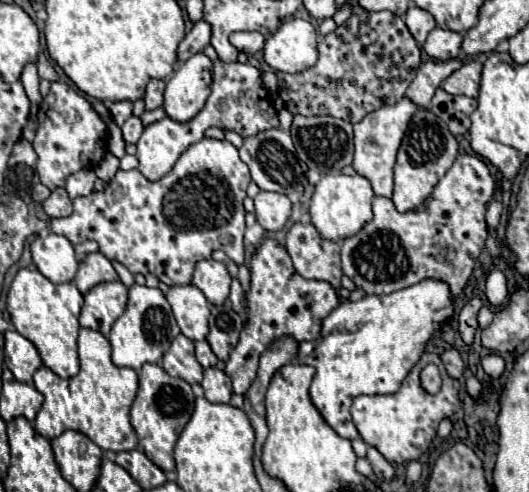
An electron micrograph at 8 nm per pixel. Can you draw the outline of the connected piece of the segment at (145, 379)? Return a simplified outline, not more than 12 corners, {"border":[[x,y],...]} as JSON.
{"border":[[146,363],[130,423],[138,447],[174,471],[174,445],[194,411],[180,377]]}

